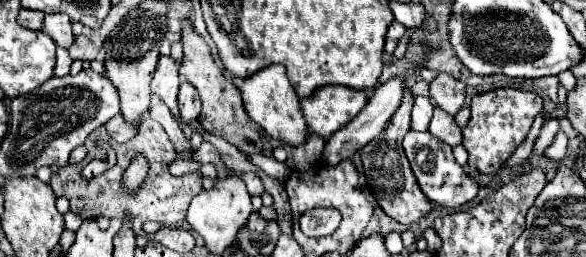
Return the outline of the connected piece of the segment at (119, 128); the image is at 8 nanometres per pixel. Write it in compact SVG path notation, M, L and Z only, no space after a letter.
M116 114L112 120L106 122L106 130L108 134L116 140L116 142L128 142L130 138L136 136L138 128L136 126L128 126L128 122L124 122L124 118L120 118L120 114Z

